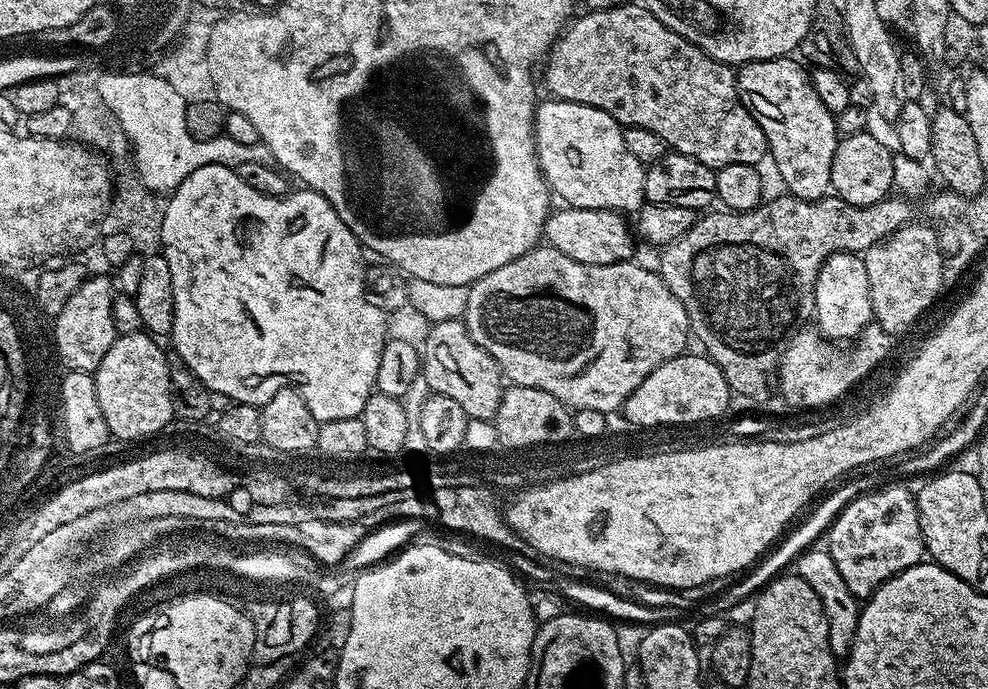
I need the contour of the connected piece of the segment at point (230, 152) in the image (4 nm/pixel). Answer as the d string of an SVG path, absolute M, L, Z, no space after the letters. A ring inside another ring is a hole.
M152 70L127 72L105 71L99 83L108 104L115 109L117 121L130 145L130 156L136 159L138 180L149 192L171 194L194 170L217 164L236 169L252 159L252 148L243 142L221 134L209 140L200 140L187 132L182 123L182 98Z

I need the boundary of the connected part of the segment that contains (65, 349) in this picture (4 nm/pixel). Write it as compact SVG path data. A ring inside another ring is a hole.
M89 275L74 290L74 295L66 306L62 306L62 314L55 317L55 346L61 365L75 372L95 373L96 368L106 358L106 350L116 341L118 335L114 322L114 306L112 298L114 284L104 276Z

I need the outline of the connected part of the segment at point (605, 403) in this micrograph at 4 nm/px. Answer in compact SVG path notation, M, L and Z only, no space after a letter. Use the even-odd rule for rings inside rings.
M537 246L472 283L462 319L474 342L498 362L512 384L546 390L569 410L619 413L642 378L662 362L685 355L690 341L682 302L670 294L659 274L636 263L583 264L566 258L557 248Z

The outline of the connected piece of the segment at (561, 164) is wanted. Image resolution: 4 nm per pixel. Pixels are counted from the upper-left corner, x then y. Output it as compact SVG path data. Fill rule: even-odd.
M557 100L537 103L534 135L536 137L536 161L540 163L540 173L548 182L553 193L561 196L565 205L590 210L610 210L621 214L635 214L644 207L645 165L626 148L623 142L624 128L606 110L579 104L573 100Z

